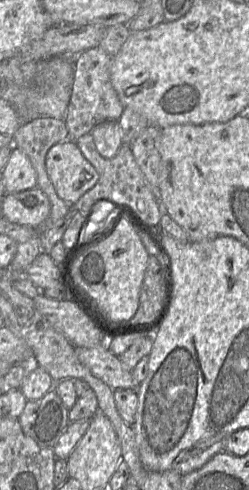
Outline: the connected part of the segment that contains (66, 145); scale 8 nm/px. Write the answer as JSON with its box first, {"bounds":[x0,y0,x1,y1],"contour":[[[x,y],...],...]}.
{"bounds":[45,140,99,205],"contour":[[[73,140],[53,145],[46,154],[45,166],[57,195],[69,205],[74,205],[99,178]]]}

